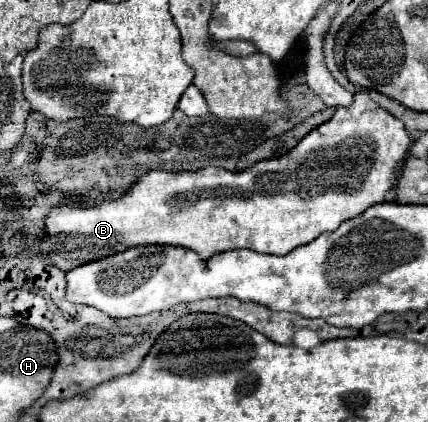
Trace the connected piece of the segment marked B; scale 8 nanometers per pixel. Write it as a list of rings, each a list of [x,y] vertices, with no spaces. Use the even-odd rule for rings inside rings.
[[[356,92],[350,108],[336,108],[334,116],[322,126],[314,128],[288,154],[264,160],[246,172],[228,172],[222,168],[202,168],[196,172],[158,172],[144,174],[126,196],[106,200],[100,206],[56,206],[46,218],[46,240],[42,240],[42,254],[64,272],[94,262],[98,258],[114,256],[134,246],[182,246],[194,250],[202,260],[226,250],[250,248],[268,254],[288,254],[296,246],[308,244],[322,232],[336,230],[342,222],[356,218],[366,208],[384,202],[384,196],[394,188],[402,162],[408,156],[412,138],[404,124],[382,110],[368,92]]]

